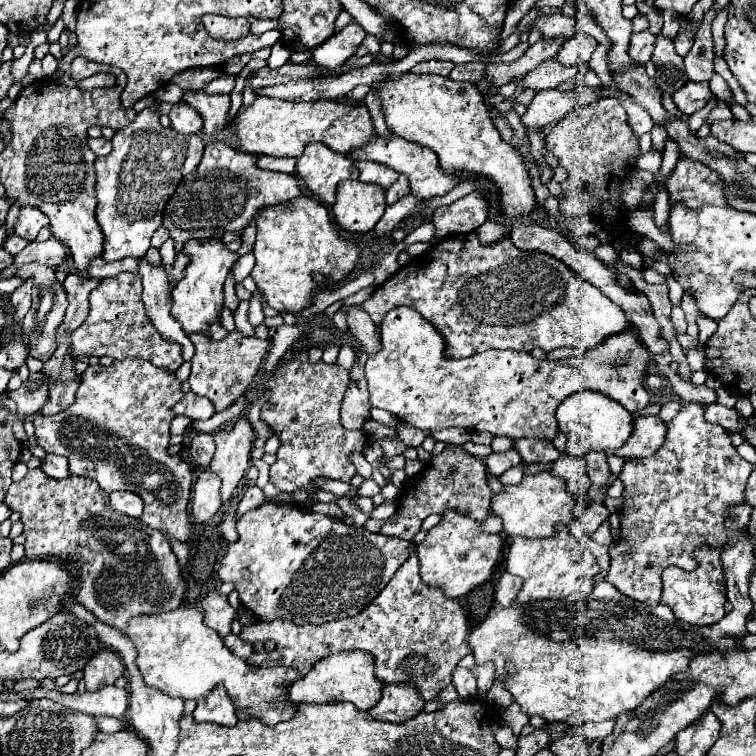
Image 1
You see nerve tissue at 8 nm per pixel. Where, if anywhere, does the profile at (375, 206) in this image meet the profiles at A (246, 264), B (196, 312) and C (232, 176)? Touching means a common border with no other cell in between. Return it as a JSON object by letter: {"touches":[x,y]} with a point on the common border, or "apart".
{"A":"apart","B":"apart","C":"apart"}

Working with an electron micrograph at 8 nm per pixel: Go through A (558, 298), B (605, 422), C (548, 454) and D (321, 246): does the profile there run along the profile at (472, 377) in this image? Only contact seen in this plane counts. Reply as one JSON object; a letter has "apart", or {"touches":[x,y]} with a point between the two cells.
{"A":{"touches":[443,336]},"B":{"touches":[589,390]},"C":{"touches":[533,438]},"D":"apart"}

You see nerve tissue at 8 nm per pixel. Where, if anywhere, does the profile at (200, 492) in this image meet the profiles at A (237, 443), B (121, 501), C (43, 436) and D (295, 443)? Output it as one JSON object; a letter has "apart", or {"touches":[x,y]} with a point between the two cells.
{"A":{"touches":[220,483]},"B":"apart","C":{"touches":[189,503]},"D":"apart"}

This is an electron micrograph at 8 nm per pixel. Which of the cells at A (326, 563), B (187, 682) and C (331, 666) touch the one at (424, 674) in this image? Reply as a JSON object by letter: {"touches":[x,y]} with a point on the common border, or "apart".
{"A":{"touches":[340,618]},"B":{"touches":[274,666]},"C":{"touches":[350,649]}}

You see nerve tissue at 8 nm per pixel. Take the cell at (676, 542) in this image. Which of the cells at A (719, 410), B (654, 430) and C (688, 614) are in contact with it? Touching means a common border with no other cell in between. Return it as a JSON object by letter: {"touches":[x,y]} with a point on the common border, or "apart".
{"A":{"touches":[714,422]},"B":{"touches":[656,450]},"C":{"touches":[683,568]}}

